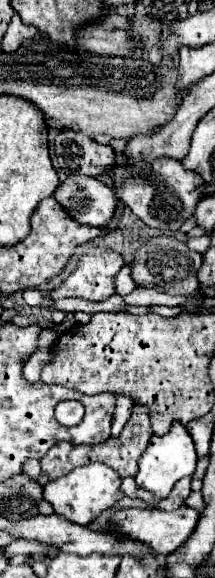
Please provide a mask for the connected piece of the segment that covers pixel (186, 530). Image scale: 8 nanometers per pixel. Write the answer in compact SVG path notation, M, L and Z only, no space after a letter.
M180 507L174 511L160 511L160 509L128 509L120 511L116 515L116 523L120 523L120 531L114 531L116 535L128 535L128 539L140 539L140 543L148 543L152 551L158 555L168 555L174 549L178 549L196 529L198 523L198 511L190 507Z

